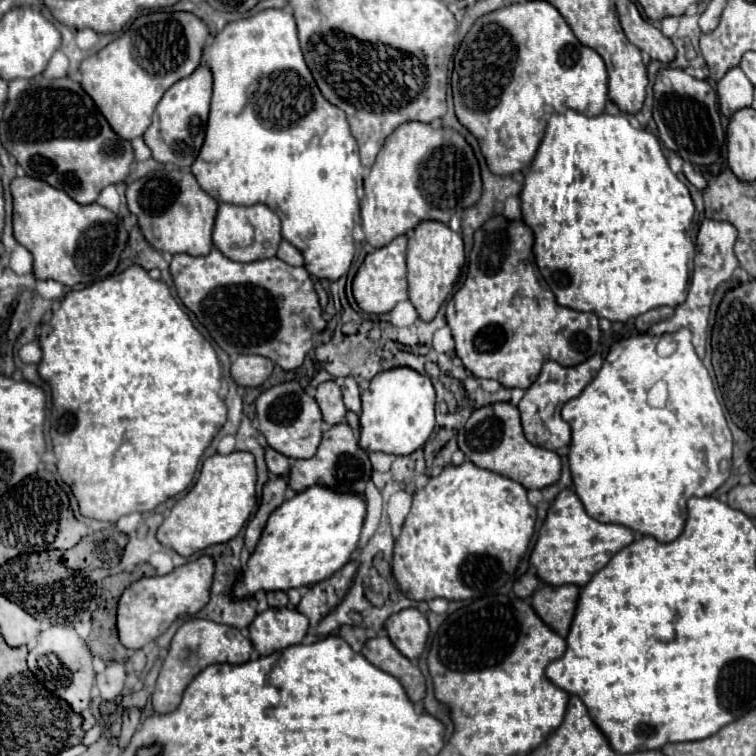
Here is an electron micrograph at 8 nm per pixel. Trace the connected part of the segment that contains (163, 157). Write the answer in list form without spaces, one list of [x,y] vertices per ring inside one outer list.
[[[201,64],[191,76],[175,82],[159,100],[153,122],[145,132],[145,144],[151,148],[153,158],[161,164],[171,162],[177,168],[189,168],[205,138],[205,128],[207,128],[207,116],[209,116],[209,100],[211,100],[211,70],[207,64]]]

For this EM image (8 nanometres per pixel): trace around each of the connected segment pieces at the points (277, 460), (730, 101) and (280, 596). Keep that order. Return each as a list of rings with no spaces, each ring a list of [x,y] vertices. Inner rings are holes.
[[[265,446],[265,462],[267,462],[267,468],[273,476],[279,476],[279,474],[285,474],[289,470],[289,460],[287,456],[275,452],[271,446]]]
[[[731,68],[719,82],[717,82],[717,96],[719,96],[719,108],[723,98],[721,114],[725,118],[731,118],[733,112],[739,112],[741,108],[749,108],[753,102],[753,84],[743,74],[741,68]]]
[[[269,592],[267,594],[267,604],[271,608],[283,608],[283,606],[289,606],[289,598],[285,592]]]

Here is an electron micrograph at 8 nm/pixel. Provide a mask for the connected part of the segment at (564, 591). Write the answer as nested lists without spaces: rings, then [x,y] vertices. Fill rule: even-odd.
[[[573,584],[557,588],[541,586],[531,596],[531,606],[551,630],[555,630],[561,638],[565,638],[575,614],[577,598],[579,598],[579,586]]]

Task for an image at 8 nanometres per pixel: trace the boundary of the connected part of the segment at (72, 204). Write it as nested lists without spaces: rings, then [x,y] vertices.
[[[29,176],[15,178],[11,182],[11,196],[13,196],[13,236],[21,246],[25,246],[33,254],[33,274],[37,280],[57,280],[65,286],[91,284],[103,280],[117,268],[119,254],[127,246],[127,230],[111,210],[99,204],[81,206],[75,200],[71,200],[65,192],[49,186],[43,180],[35,180]]]

